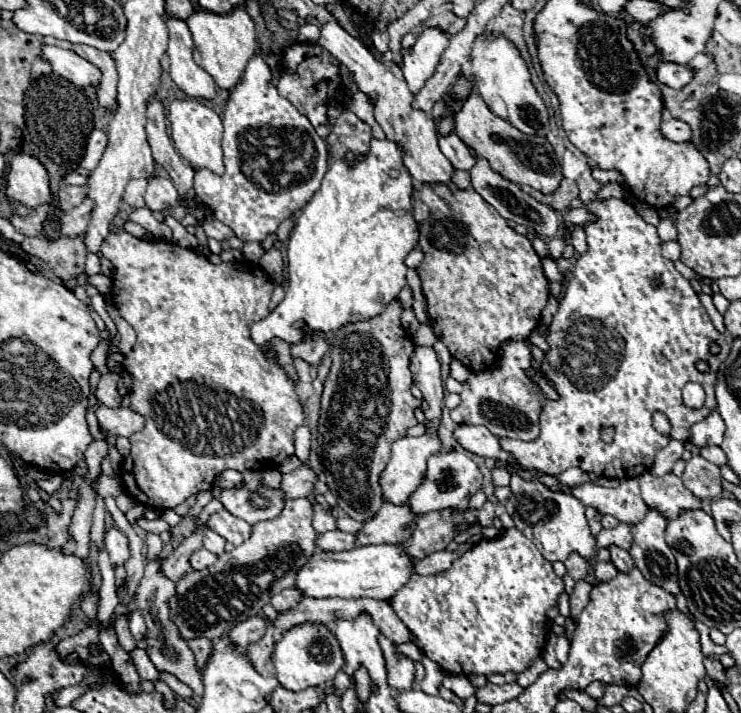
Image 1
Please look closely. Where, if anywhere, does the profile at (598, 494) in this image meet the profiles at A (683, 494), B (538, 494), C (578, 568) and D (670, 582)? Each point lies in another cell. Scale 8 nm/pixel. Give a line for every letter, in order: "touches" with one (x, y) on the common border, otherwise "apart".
A: touches (640, 495)
B: touches (578, 499)
C: apart
D: touches (643, 518)

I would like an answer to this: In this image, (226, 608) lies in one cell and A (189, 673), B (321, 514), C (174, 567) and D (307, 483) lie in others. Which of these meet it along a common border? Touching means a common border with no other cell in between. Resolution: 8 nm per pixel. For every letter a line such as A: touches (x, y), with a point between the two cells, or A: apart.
A: touches (170, 616)
B: touches (312, 518)
C: touches (184, 574)
D: touches (300, 496)

